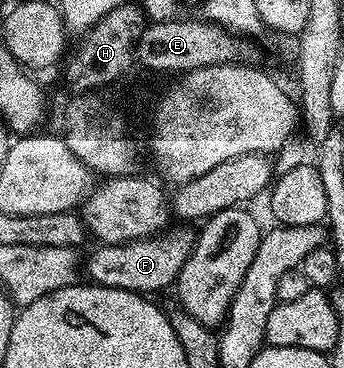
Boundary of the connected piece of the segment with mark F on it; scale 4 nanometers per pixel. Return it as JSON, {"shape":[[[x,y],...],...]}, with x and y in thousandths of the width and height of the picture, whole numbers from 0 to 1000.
{"shape":[[[523,611],[512,628],[462,636],[430,649],[387,649],[381,660],[311,660],[276,668],[276,682],[244,704],[244,736],[262,745],[259,766],[288,780],[395,791],[407,802],[445,804],[445,791],[503,783],[517,766],[517,745],[535,731],[552,682],[564,671],[567,641],[552,639],[549,614]]]}

